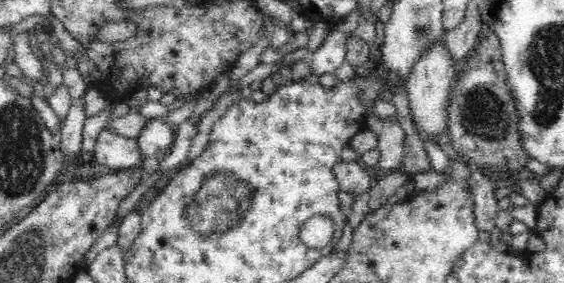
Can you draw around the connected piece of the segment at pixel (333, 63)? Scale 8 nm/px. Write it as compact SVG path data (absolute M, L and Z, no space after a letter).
M332 30L314 53L312 73L319 76L324 73L334 73L338 67L342 66L346 62L346 39L348 37L344 32Z

